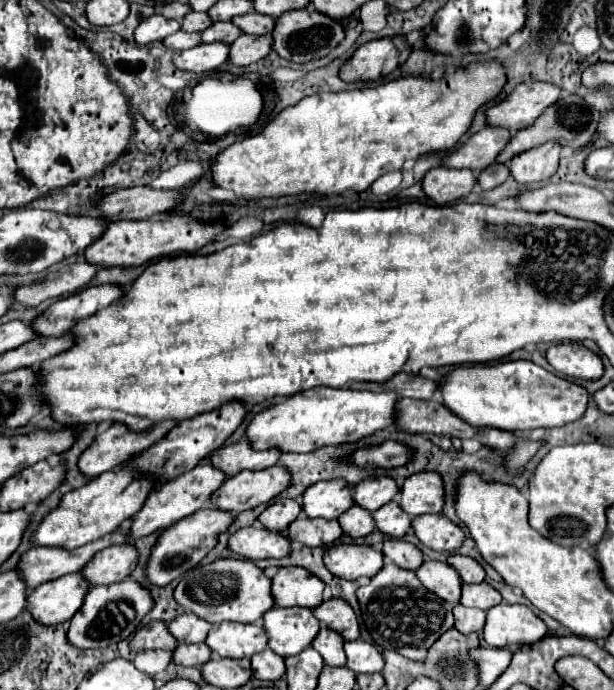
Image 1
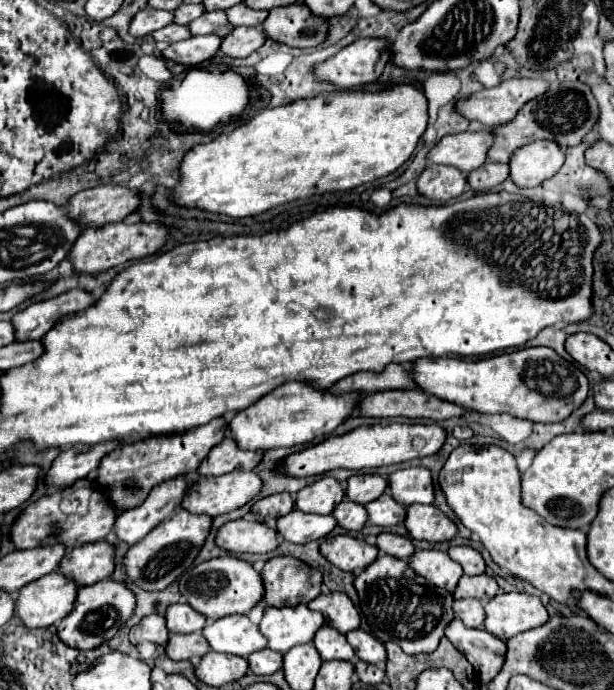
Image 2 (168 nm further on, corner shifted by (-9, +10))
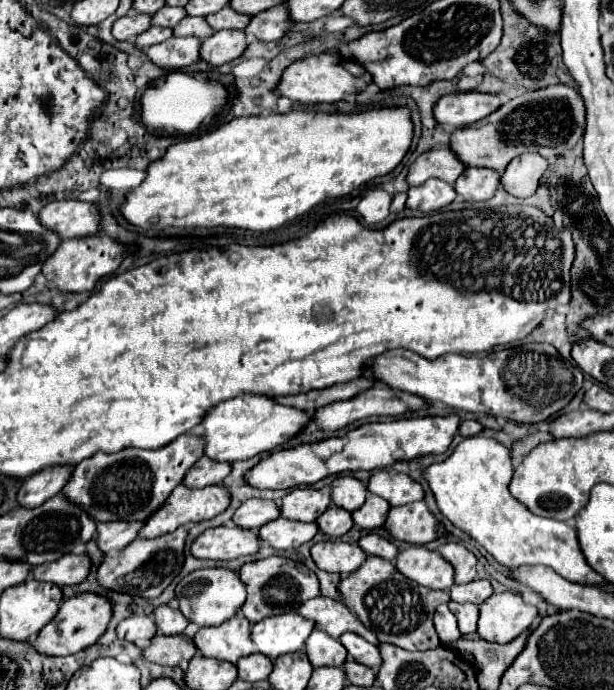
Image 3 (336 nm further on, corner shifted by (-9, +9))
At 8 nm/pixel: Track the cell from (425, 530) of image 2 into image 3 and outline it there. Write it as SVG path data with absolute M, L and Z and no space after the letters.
M413 502L389 510L385 528L397 540L411 544L427 544L445 534L445 526L429 512L425 502Z

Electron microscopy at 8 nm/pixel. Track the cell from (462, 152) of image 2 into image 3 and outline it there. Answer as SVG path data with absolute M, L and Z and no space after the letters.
M441 146L429 152L423 152L413 166L409 168L409 176L407 182L409 186L419 186L423 184L427 178L441 178L449 184L455 184L455 180L465 172L465 166L461 166L461 162L457 162L457 156L453 154L453 150L449 150L449 146Z

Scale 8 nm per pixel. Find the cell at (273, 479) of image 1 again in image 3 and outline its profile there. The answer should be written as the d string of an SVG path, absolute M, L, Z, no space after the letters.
M181 484L181 486L177 486L177 490L173 490L173 494L169 494L169 502L165 502L165 506L161 506L161 510L157 510L157 514L153 514L153 518L149 518L149 522L145 522L139 536L157 538L167 532L173 532L177 526L209 520L209 518L225 512L227 508L229 508L229 490L225 490L223 484L213 484L213 486L197 488L197 490L187 490L187 486Z

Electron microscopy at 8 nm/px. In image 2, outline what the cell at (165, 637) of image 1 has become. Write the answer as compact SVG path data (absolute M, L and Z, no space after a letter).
M147 615L135 627L131 627L129 641L131 643L141 643L141 639L157 643L157 645L163 645L163 641L169 639L169 631L165 629L165 617Z

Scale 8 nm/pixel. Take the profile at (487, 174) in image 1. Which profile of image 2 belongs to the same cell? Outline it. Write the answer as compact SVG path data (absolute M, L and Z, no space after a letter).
M485 161L479 169L467 173L469 187L477 193L483 193L483 191L489 191L489 189L497 187L507 177L509 177L509 167L507 165L497 165L493 161Z

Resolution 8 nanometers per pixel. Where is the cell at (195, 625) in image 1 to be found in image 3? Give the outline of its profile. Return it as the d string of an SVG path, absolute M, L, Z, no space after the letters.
M165 604L165 606L155 608L155 624L161 634L169 636L169 634L183 634L189 620L181 614L181 610L177 606L173 608L173 606Z

